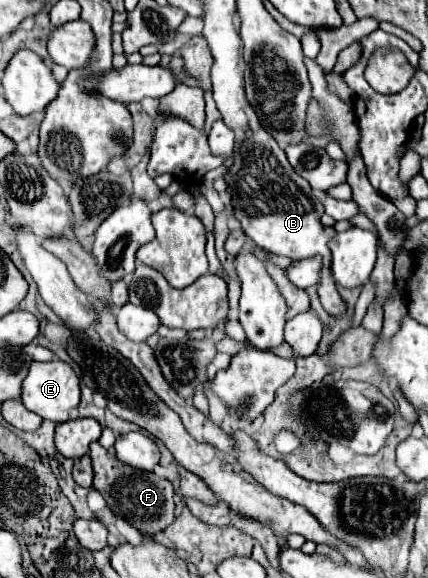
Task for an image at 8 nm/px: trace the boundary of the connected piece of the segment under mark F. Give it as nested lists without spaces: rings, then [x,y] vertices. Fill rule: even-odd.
[[[98,442],[90,444],[90,458],[94,466],[94,488],[104,496],[108,508],[132,524],[142,534],[154,536],[166,530],[174,520],[174,488],[166,478],[156,476],[154,472],[138,472],[138,468],[130,468],[122,464],[114,452],[114,448],[104,448]]]

